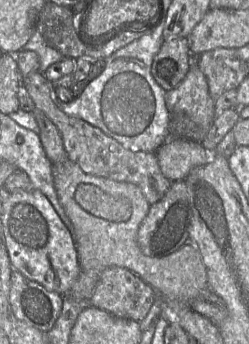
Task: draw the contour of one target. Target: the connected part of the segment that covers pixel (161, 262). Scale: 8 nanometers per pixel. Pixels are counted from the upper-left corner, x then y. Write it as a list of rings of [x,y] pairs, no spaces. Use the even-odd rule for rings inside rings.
[[[69,159],[52,164],[52,172],[59,202],[74,228],[74,242],[80,265],[77,280],[68,295],[63,296],[76,301],[89,301],[101,272],[111,266],[126,268],[157,293],[185,303],[208,288],[205,264],[192,242],[164,257],[143,254],[137,243],[137,232],[151,205],[138,186],[86,174]]]

